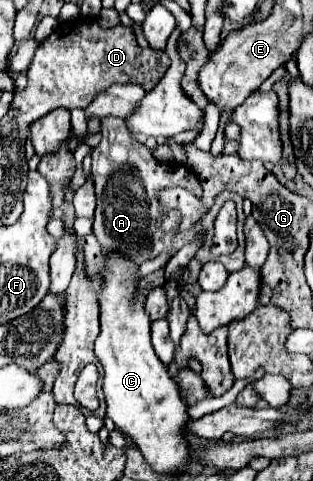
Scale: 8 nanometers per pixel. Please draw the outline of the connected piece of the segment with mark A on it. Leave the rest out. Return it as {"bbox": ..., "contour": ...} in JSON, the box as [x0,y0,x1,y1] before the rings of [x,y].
{"bbox":[92,117,246,273],"contour":[[[118,117],[102,119],[102,139],[92,149],[92,179],[94,179],[94,185],[96,185],[96,197],[98,197],[98,207],[96,207],[96,215],[94,215],[92,233],[96,235],[96,239],[100,241],[104,251],[118,249],[118,251],[130,255],[132,261],[142,265],[144,261],[156,257],[156,253],[162,253],[162,251],[168,251],[168,249],[178,251],[180,247],[190,243],[200,229],[208,231],[208,227],[214,225],[214,219],[216,219],[220,207],[226,201],[234,201],[237,209],[238,249],[234,253],[230,253],[230,255],[216,257],[216,255],[210,255],[210,243],[208,243],[208,245],[204,245],[198,251],[196,257],[202,263],[220,259],[230,273],[244,267],[243,228],[246,218],[243,212],[244,198],[236,195],[236,193],[230,193],[230,191],[220,193],[216,197],[214,207],[208,211],[208,215],[204,215],[188,231],[176,233],[174,227],[170,227],[164,219],[158,221],[158,199],[156,199],[156,193],[160,189],[164,189],[164,187],[186,187],[196,197],[202,197],[200,181],[188,167],[184,167],[180,163],[166,163],[166,165],[158,163],[154,159],[154,155],[148,151],[146,145],[134,143],[130,139],[130,131],[126,129],[126,123],[122,119],[118,119]]]}

